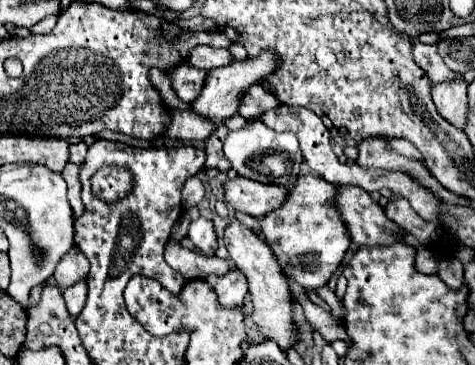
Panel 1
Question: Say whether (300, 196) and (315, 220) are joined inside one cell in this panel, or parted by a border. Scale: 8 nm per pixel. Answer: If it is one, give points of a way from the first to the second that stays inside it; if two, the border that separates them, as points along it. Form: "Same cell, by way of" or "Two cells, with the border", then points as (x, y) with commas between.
Same cell, by way of (295, 208), (308, 216)

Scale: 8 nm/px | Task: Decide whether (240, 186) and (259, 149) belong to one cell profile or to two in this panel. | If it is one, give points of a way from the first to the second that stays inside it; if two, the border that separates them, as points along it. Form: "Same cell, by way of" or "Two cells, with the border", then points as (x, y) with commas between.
Two cells, with the border (239, 176), (248, 177), (249, 179), (253, 179), (253, 181), (260, 181), (261, 183), (291, 186)

